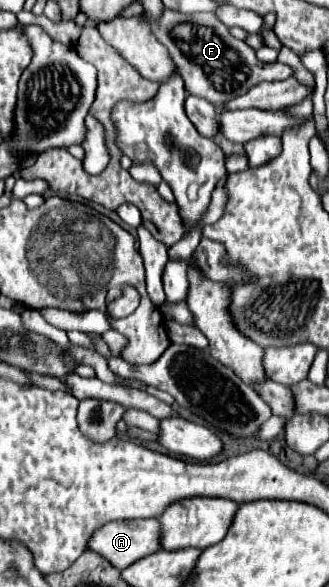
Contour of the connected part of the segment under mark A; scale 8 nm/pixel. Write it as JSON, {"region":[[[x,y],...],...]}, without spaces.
{"region":[[[155,519],[111,521],[93,531],[87,547],[113,567],[125,569],[133,561],[159,549],[159,525]]]}

